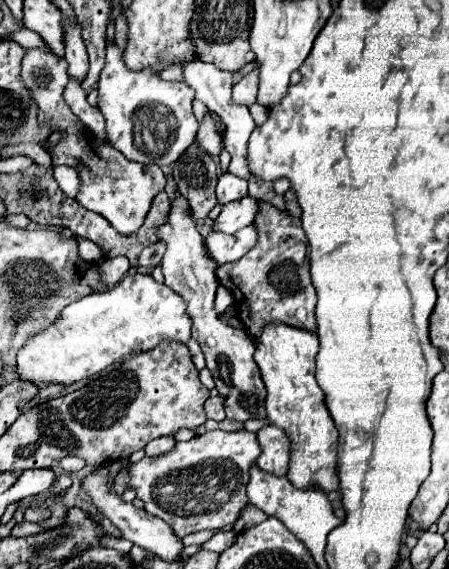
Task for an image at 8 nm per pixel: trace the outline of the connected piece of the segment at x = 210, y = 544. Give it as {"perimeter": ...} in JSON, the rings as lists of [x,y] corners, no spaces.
{"perimeter":[[[224,529],[224,531],[218,531],[212,539],[208,539],[206,543],[202,543],[200,549],[206,549],[206,551],[216,551],[216,553],[222,553],[224,549],[228,549],[236,539],[236,531],[234,529]]]}

